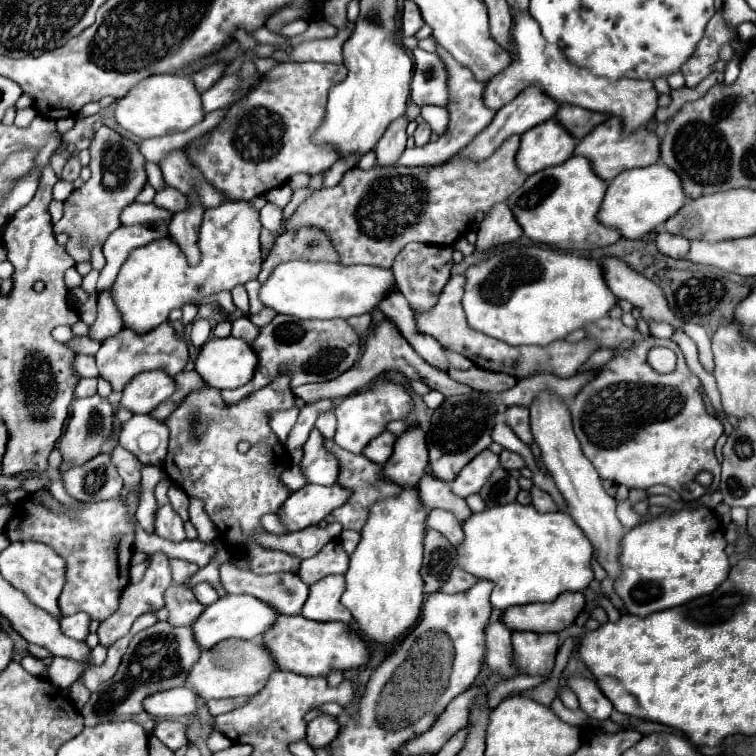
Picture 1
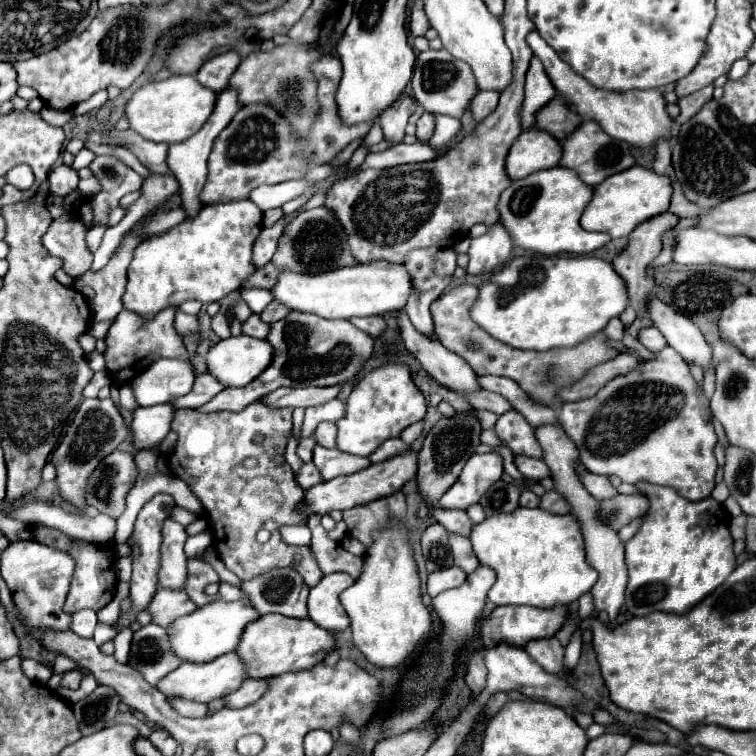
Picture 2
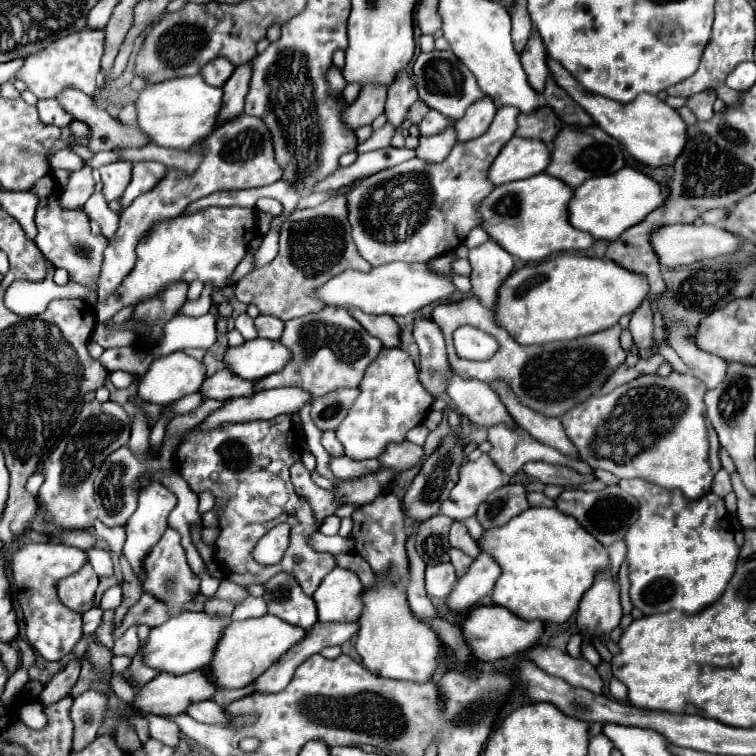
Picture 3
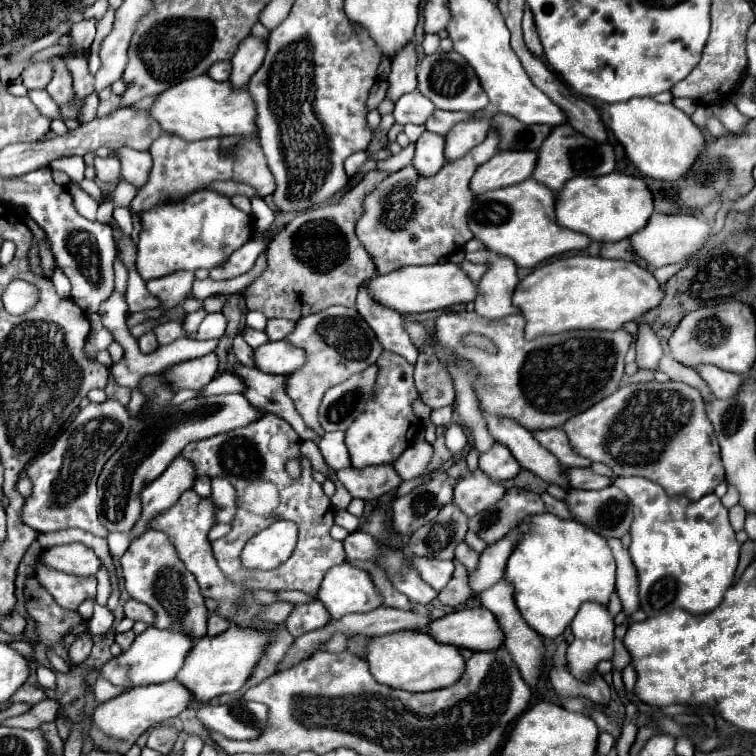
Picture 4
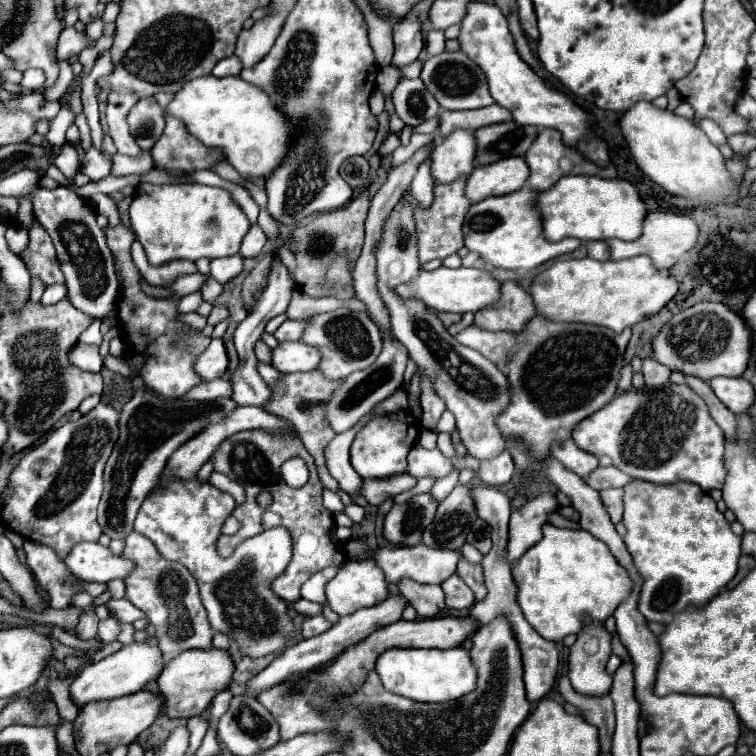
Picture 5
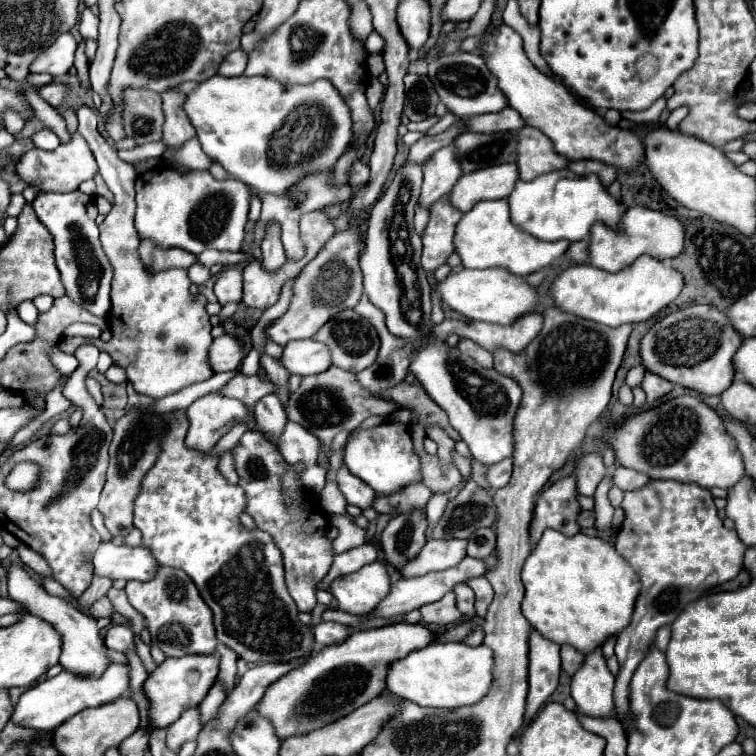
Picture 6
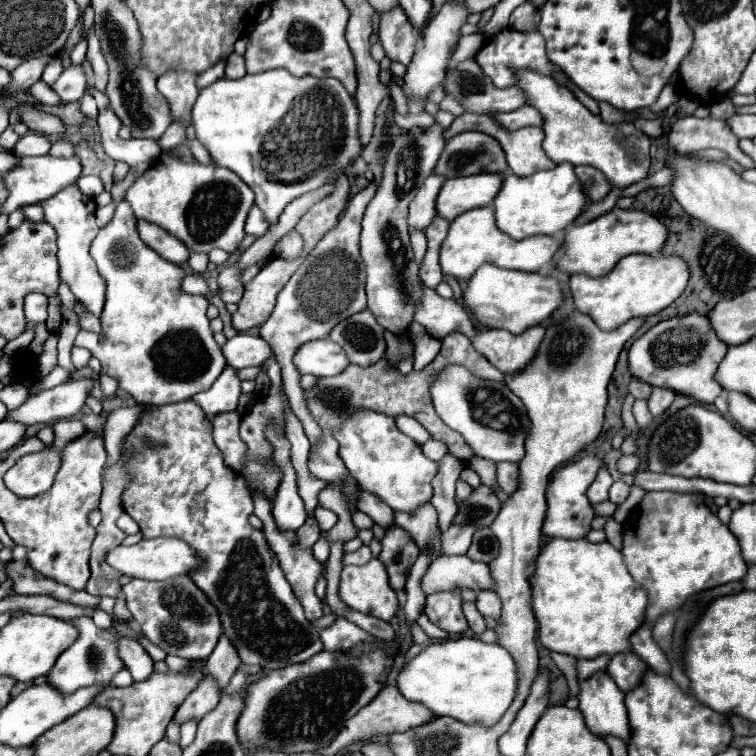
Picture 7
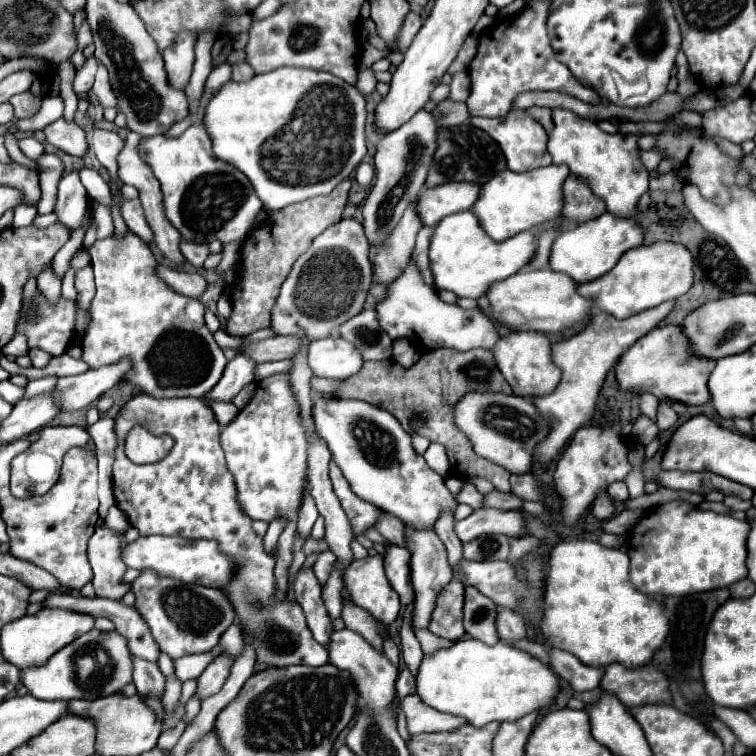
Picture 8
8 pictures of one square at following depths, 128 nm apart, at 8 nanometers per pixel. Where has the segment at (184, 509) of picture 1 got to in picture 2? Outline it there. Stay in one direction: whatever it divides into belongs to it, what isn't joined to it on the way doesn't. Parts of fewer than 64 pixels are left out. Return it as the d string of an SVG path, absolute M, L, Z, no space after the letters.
M176 506L176 508L172 510L172 518L174 518L176 522L180 522L182 526L188 526L190 522L194 522L194 520L196 520L196 516L194 516L192 512L188 512L188 510L180 508L180 506Z

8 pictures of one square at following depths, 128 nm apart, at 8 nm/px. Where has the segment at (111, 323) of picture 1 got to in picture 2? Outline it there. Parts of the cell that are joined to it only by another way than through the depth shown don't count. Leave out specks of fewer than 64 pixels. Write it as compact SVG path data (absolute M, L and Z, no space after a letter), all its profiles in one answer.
M128 240L120 252L112 256L108 266L100 272L88 272L82 278L76 278L76 286L92 284L96 296L90 302L92 306L92 320L94 322L114 322L116 316L122 312L122 294L126 288L126 270L132 262L132 254L136 248L136 240Z

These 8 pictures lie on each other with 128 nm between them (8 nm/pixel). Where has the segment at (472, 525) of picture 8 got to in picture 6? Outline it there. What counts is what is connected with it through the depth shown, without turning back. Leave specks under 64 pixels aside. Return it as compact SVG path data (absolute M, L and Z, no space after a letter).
M428 540L420 554L396 568L402 578L418 578L428 572L446 570L464 558L466 540Z

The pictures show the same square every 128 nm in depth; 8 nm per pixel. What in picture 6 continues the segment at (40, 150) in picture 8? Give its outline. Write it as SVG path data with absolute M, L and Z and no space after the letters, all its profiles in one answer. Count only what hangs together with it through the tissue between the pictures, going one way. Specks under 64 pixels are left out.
M48 128L36 132L36 134L32 136L32 140L34 140L36 148L42 148L42 150L54 150L56 146L60 146L58 136L56 136L52 130L48 130Z

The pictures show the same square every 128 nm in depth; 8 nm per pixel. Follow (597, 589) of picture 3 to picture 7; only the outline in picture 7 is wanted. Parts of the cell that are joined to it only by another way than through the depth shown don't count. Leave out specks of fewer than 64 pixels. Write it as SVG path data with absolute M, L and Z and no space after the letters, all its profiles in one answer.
M594 672L590 678L580 682L580 712L584 714L586 726L596 736L620 736L628 742L628 714L624 708L624 692L616 688L616 682L608 672Z

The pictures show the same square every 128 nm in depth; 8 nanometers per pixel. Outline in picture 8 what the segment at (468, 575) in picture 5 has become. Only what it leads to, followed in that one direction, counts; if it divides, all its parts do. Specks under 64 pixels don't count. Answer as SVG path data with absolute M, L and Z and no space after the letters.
M496 606L496 616L498 616L498 622L496 622L498 634L504 642L526 638L526 626L524 626L524 618L520 618L520 614L508 612L508 608Z

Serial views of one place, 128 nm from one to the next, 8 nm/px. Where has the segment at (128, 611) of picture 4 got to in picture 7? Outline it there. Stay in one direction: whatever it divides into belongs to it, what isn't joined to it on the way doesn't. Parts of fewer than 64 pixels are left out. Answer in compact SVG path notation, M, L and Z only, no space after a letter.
M10 562L6 568L6 576L14 580L14 592L16 594L44 594L52 596L56 600L74 604L74 606L84 606L84 608L96 608L100 598L92 596L84 590L76 592L72 588L66 588L64 584L58 584L56 580L50 580L36 572L32 566L24 562Z

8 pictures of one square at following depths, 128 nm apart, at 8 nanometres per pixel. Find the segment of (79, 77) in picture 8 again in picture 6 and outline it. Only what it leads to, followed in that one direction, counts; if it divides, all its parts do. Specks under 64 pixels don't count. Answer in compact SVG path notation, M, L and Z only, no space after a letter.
M46 84L46 86L42 86L42 88L38 90L38 94L40 94L40 98L46 100L52 108L58 108L58 106L62 104L64 96L68 94L68 90L66 90L66 86L62 86L62 84Z

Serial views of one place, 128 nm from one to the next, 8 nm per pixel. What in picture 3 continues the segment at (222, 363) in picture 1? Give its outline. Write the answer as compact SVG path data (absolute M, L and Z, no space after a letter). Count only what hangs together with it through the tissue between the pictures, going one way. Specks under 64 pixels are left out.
M254 338L242 346L228 346L224 352L224 366L244 380L260 380L278 372L288 362L288 348L276 340Z

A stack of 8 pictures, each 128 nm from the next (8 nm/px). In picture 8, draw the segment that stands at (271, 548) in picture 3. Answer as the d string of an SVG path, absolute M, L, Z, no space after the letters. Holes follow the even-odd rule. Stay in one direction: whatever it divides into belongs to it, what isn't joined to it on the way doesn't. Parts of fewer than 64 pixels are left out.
M136 394L116 416L116 434L118 434L118 448L116 448L116 462L114 462L114 496L116 506L128 516L130 524L140 530L140 536L152 534L166 534L166 536L182 536L188 540L216 540L218 550L228 554L236 560L236 568L232 572L232 580L220 588L230 604L234 606L236 620L244 628L244 642L256 650L256 660L268 666L292 666L292 664L306 664L306 666L322 666L328 662L326 646L318 644L312 638L312 632L306 624L304 612L296 600L284 596L284 600L274 598L276 590L276 576L274 566L276 560L270 556L264 546L262 538L252 530L252 520L244 514L236 498L236 484L234 476L228 472L224 462L224 450L220 446L220 426L214 418L214 412L208 404L200 398L180 398L180 400L156 400L152 396ZM132 426L144 426L152 434L170 434L174 438L174 448L170 454L156 462L156 464L134 464L124 454L124 440Z

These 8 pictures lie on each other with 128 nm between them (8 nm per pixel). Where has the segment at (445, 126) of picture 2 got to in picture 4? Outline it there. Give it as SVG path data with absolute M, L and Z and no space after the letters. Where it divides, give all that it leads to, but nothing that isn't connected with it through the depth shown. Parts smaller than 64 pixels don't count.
M424 132L418 142L414 144L414 168L422 174L422 176L432 176L436 174L444 164L444 142L446 138L434 132Z

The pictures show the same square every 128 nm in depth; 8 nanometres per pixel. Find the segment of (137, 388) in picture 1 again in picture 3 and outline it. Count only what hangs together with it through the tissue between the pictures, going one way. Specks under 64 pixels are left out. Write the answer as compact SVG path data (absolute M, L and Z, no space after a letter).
M184 352L156 358L148 372L138 380L138 396L144 402L168 406L174 400L198 392L206 378L206 368Z

